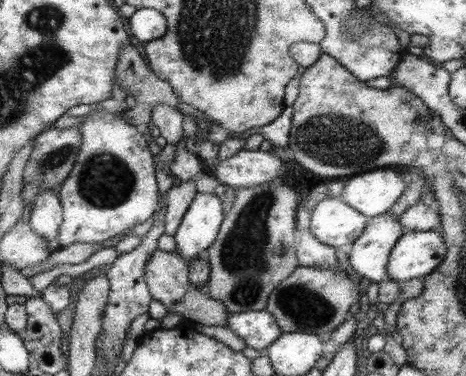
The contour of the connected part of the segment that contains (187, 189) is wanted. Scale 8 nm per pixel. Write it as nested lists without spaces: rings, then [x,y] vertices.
[[[194,181],[182,182],[168,190],[166,195],[166,210],[164,212],[164,232],[174,236],[181,224],[183,215],[195,200],[197,188]]]

